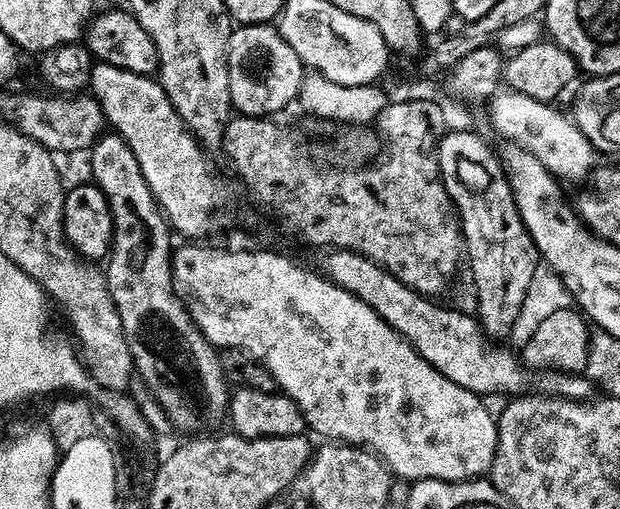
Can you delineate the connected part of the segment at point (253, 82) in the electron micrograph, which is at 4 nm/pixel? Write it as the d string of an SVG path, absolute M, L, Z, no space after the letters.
M272 24L237 25L229 35L229 94L233 100L232 108L238 114L247 117L272 118L273 113L285 109L289 104L298 100L303 80L303 64L299 55L281 38L280 31Z

